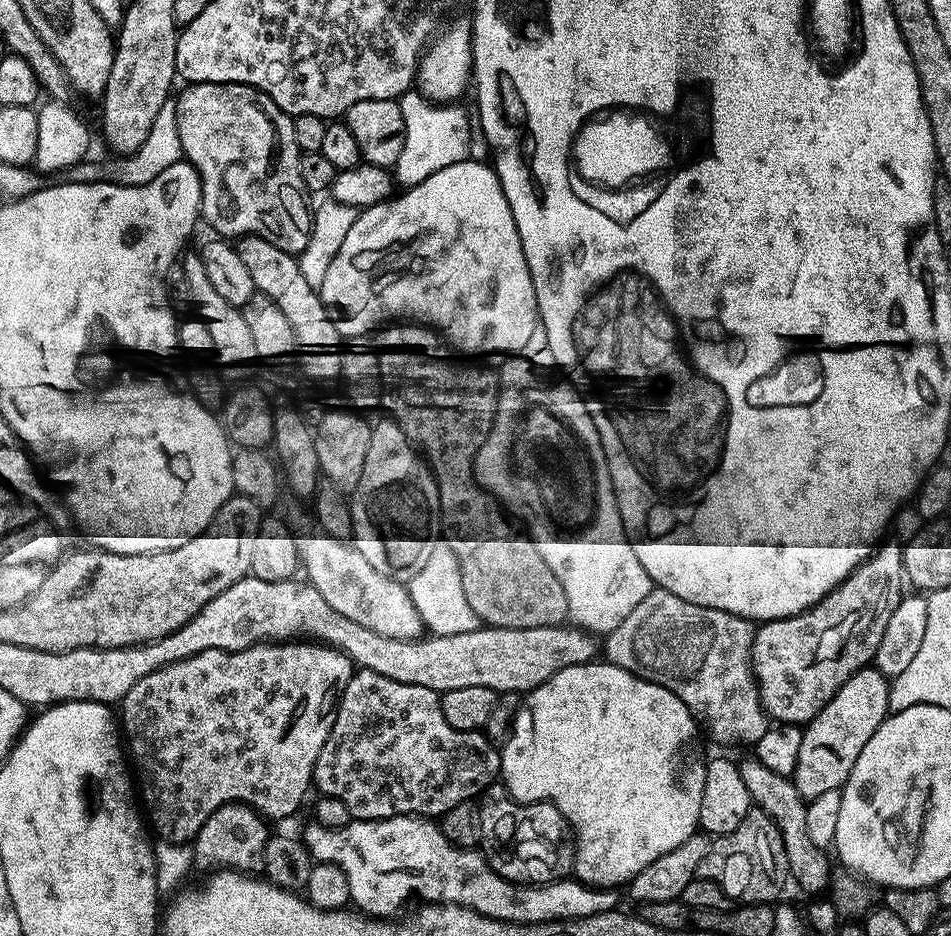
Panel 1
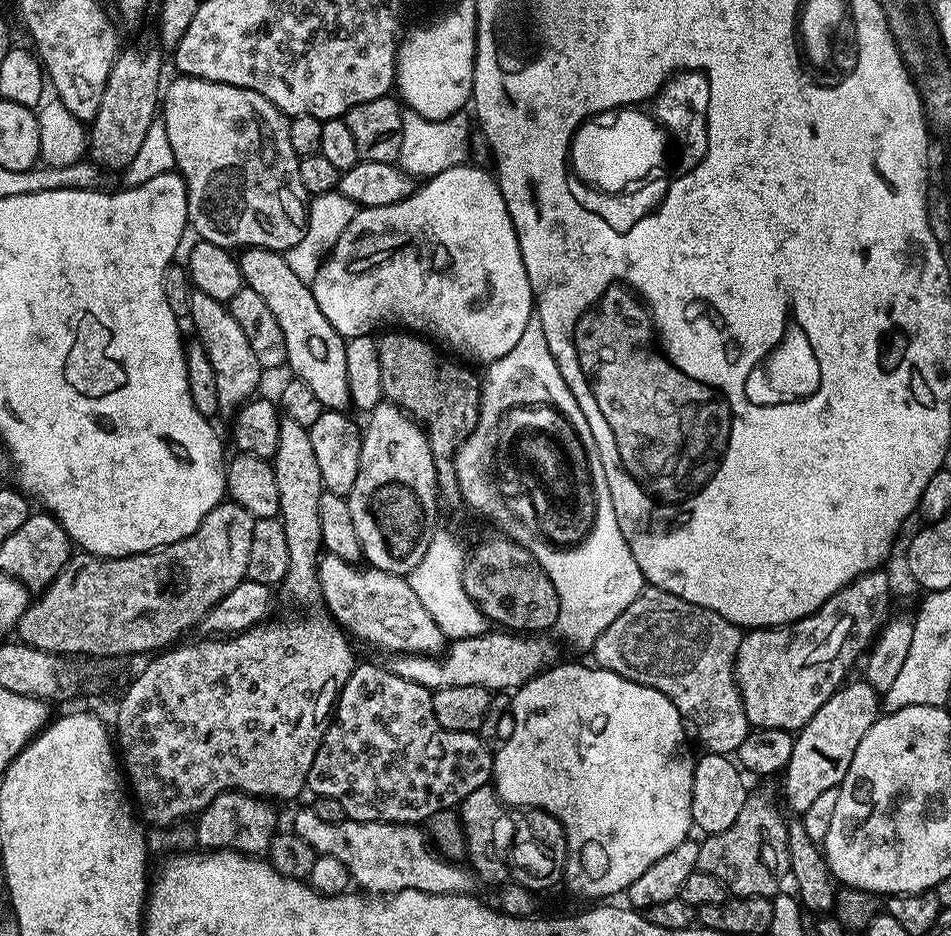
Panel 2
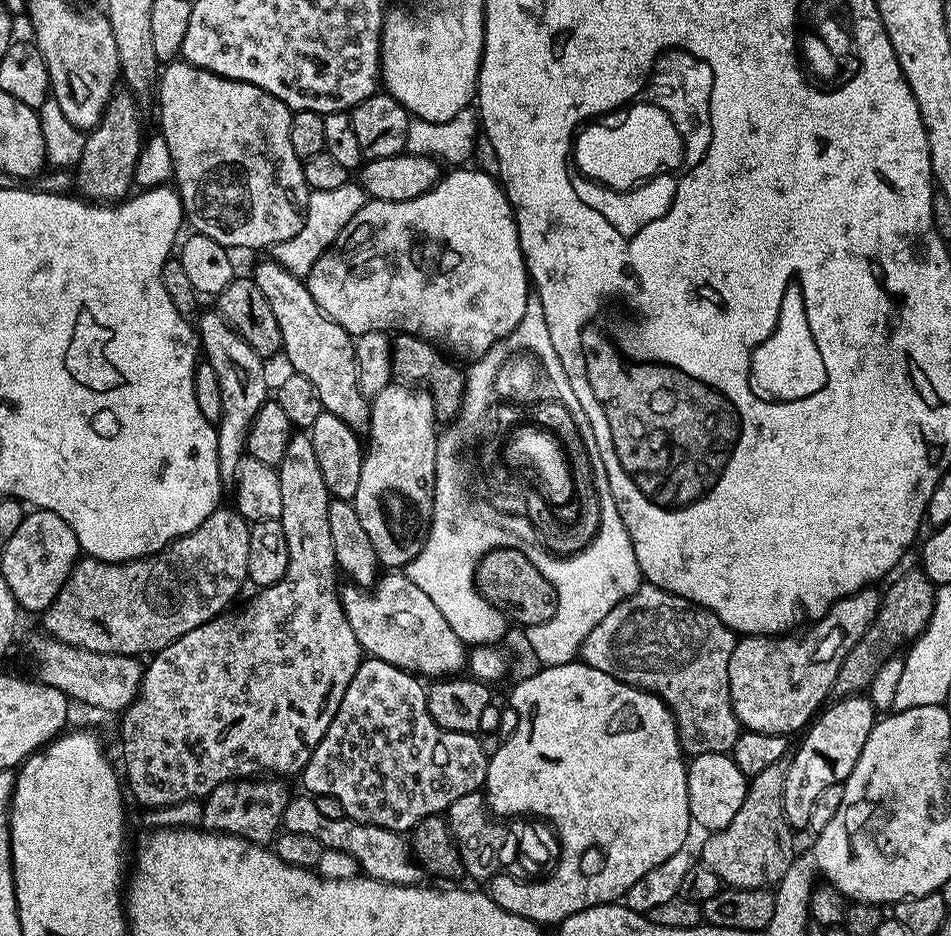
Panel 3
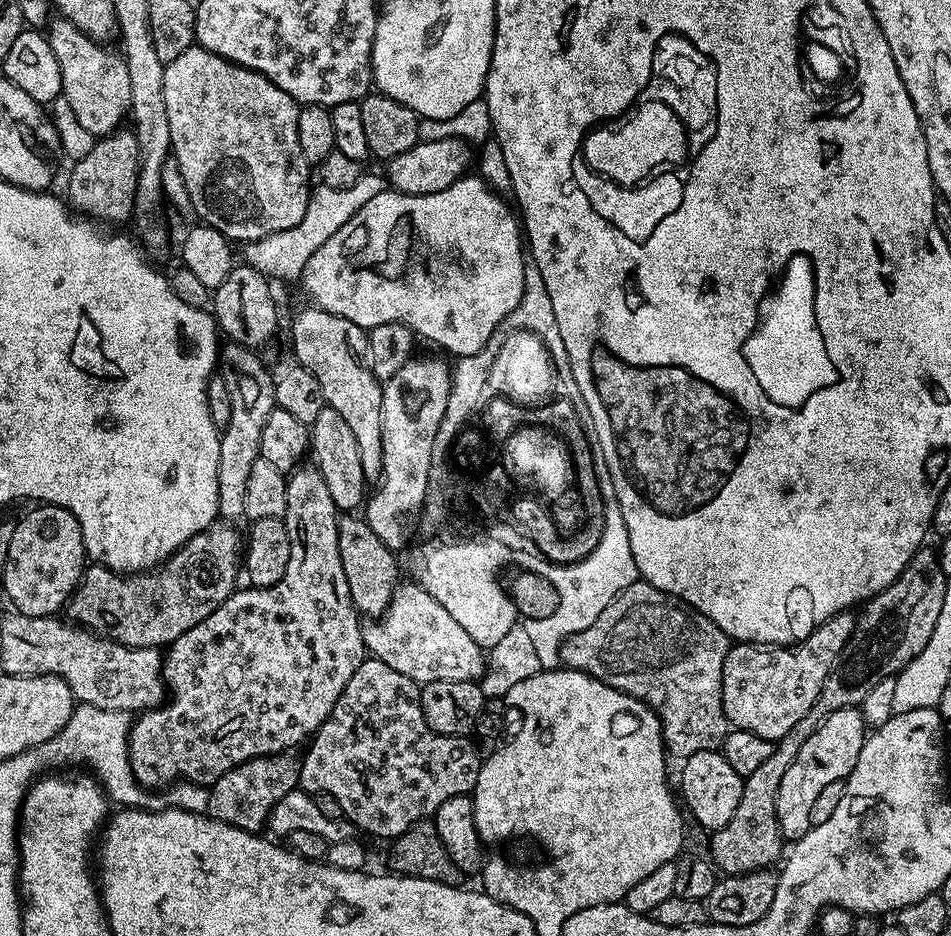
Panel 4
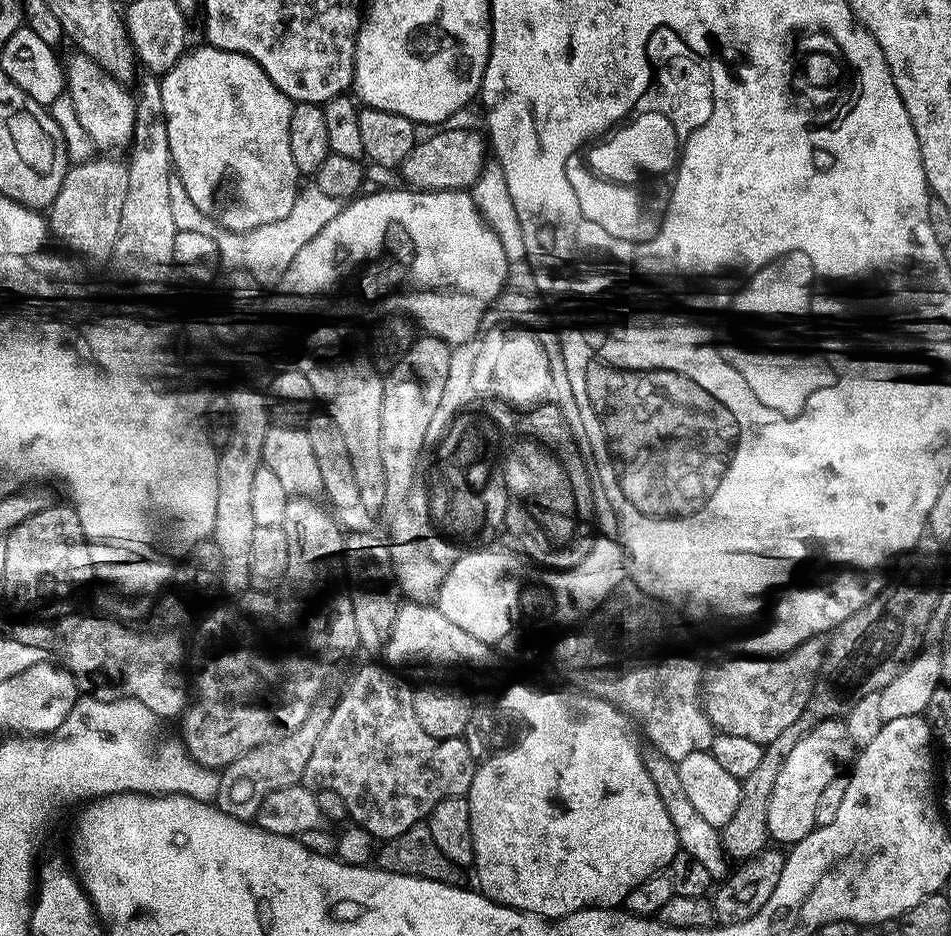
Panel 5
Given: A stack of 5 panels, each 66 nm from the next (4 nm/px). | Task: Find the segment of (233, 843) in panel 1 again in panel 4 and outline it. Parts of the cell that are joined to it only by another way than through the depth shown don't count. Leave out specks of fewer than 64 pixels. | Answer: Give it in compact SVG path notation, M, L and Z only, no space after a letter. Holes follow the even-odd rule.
M292 754L256 756L237 768L230 768L208 788L207 815L247 832L259 833L267 825L268 816L286 794L297 791L300 783L300 760Z

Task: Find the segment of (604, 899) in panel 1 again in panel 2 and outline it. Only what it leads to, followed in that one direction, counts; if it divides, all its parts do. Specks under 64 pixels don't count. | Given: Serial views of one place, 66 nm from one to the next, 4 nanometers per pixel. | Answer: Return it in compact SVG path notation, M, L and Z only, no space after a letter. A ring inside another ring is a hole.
M305 810L293 818L290 828L317 854L333 856L342 862L355 887L368 894L391 894L407 888L434 894L468 894L476 884L463 863L445 860L415 824L384 824L380 820L366 822L347 818L335 824Z

